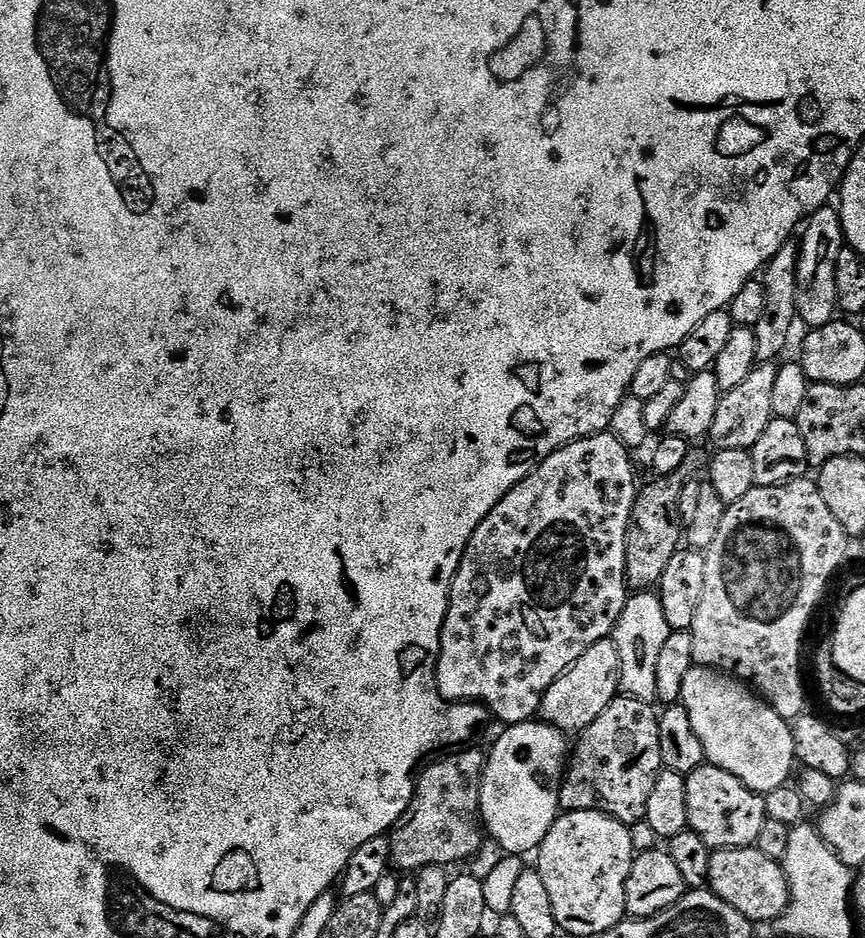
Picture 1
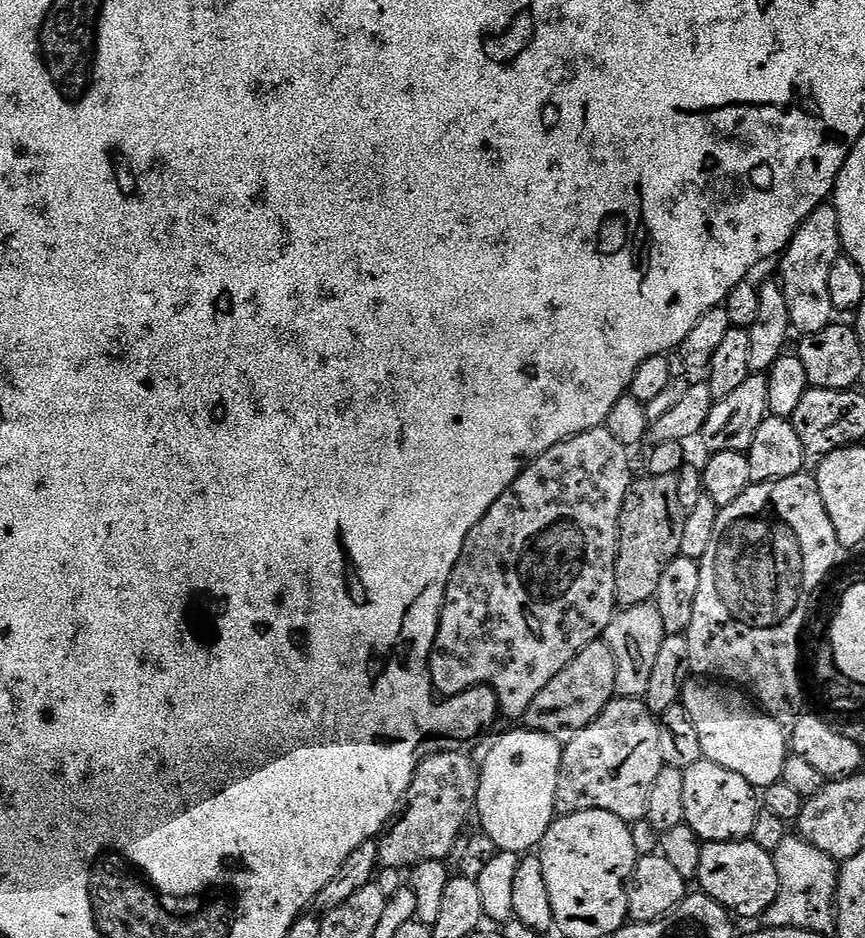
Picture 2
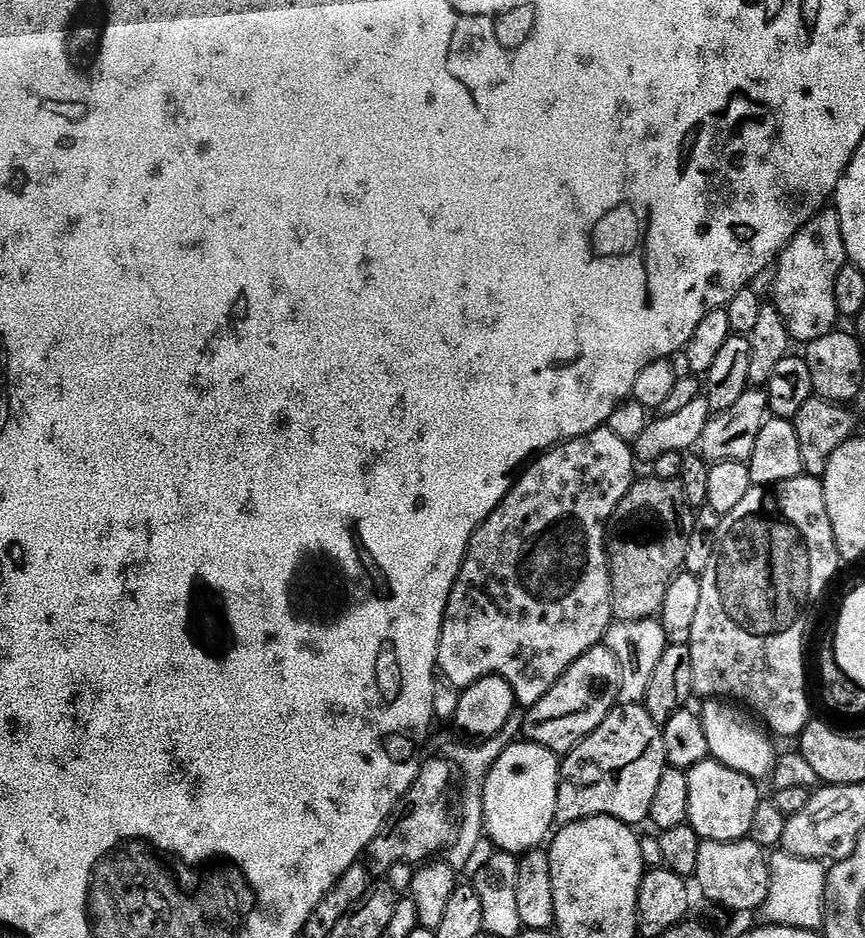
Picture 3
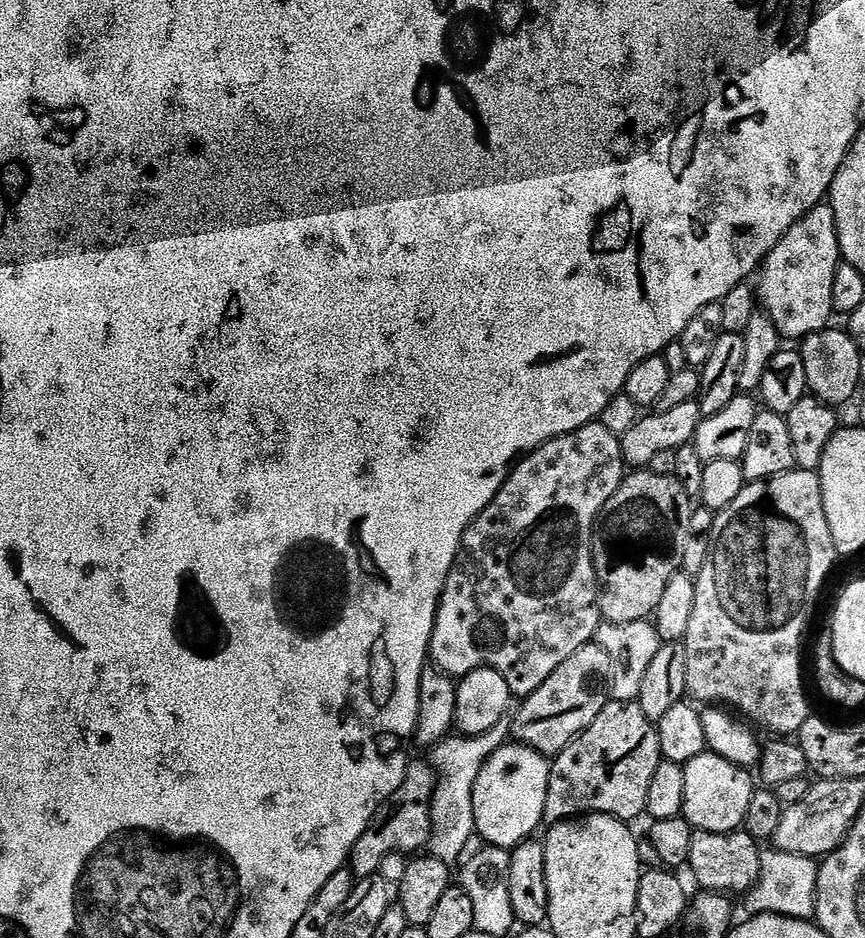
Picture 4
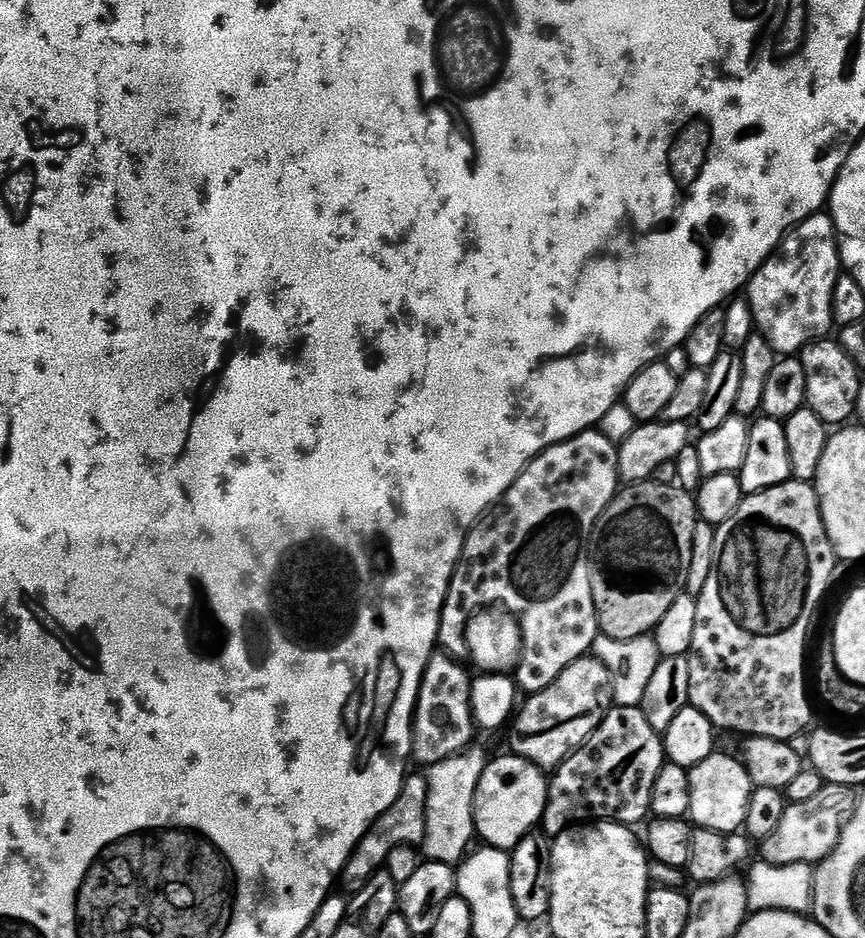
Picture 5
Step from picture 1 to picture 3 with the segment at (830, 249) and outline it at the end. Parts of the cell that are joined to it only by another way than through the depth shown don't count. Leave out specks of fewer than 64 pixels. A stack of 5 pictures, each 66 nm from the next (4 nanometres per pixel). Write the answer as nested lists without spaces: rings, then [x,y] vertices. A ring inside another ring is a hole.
[[[801,227],[784,245],[779,253],[780,265],[776,268],[776,281],[772,284],[772,292],[776,309],[780,311],[780,317],[788,328],[788,335],[793,341],[801,340],[807,342],[816,340],[833,327],[832,316],[834,317],[834,292],[830,287],[830,272],[828,276],[828,252],[820,241],[820,236],[812,228]]]

